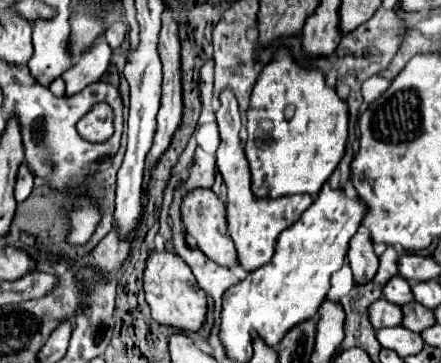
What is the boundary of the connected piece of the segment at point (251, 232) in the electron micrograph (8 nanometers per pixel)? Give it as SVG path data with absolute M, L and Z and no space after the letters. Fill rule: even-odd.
M223 89L219 95L221 107L217 111L217 125L221 135L221 145L217 149L217 167L227 185L227 231L235 243L239 265L251 273L257 267L265 265L273 257L275 241L279 233L299 221L301 213L313 203L311 195L287 195L279 199L255 199L251 195L251 173L245 153L241 151L239 143L239 129L241 129L241 115L237 107L237 99L231 89Z

